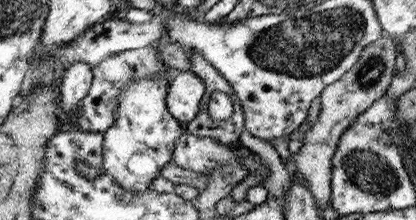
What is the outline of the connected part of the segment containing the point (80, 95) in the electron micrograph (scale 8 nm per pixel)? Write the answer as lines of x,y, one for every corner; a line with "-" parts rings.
74,62
74,65
64,71
62,85
59,87
59,105
64,109
66,116
70,116
79,102
88,96
93,80
94,73
91,67
84,62

